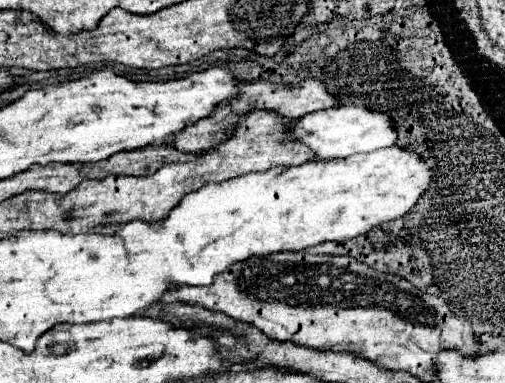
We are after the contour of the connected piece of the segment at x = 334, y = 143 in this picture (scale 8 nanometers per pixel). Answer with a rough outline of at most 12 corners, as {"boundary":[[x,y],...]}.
{"boundary":[[338,106],[294,122],[316,160],[396,144],[386,112]]}

